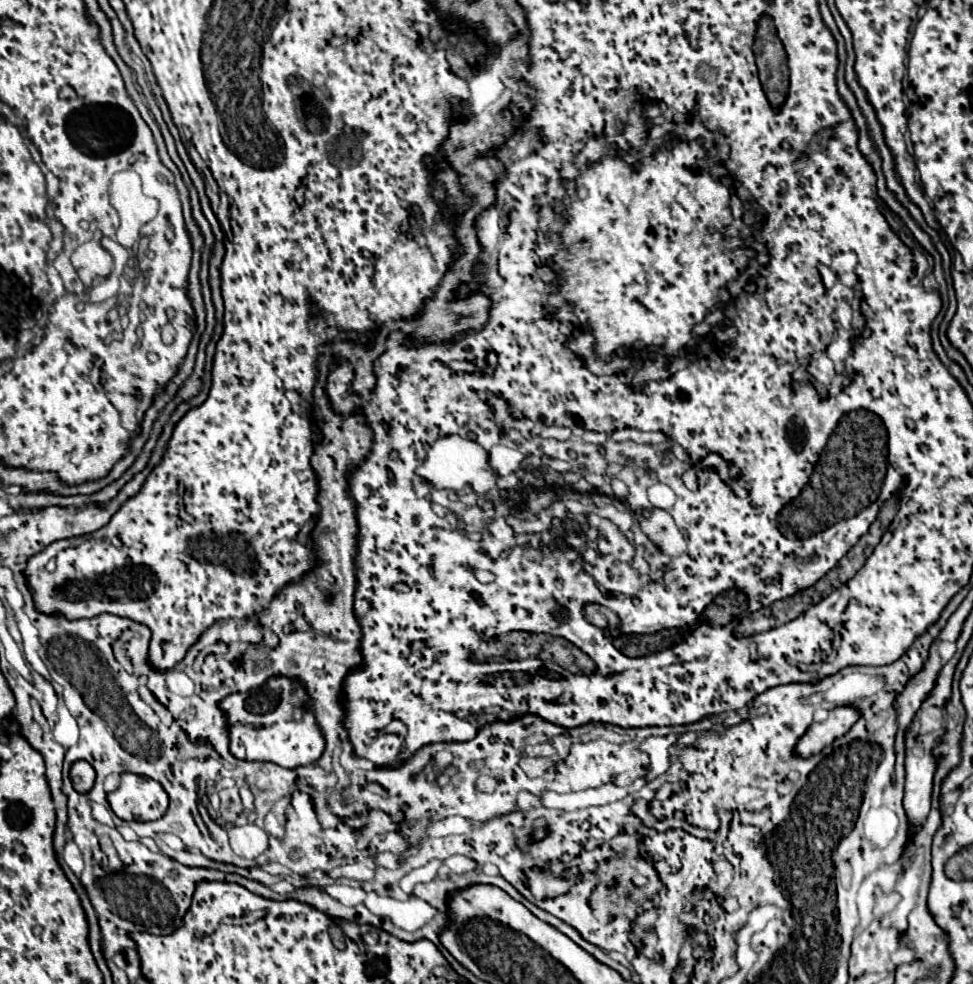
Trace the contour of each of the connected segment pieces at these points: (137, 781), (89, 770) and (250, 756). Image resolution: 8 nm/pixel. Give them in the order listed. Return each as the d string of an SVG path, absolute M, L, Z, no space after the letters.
M121 774L121 786L107 794L111 810L123 820L159 820L169 808L169 794L157 780L137 774Z
M79 760L79 762L75 762L71 766L71 782L73 782L75 790L81 792L81 794L87 794L89 788L93 788L95 776L97 774L93 772L93 766L89 762L85 762L85 760Z
M289 676L271 678L261 688L251 690L247 694L228 695L221 702L221 708L227 712L231 754L241 760L275 762L283 768L299 768L299 766L307 766L307 764L317 762L321 758L321 754L325 752L325 736L313 716L313 710L307 704L309 704L309 692L307 692L305 684L301 684L301 680L289 678Z

